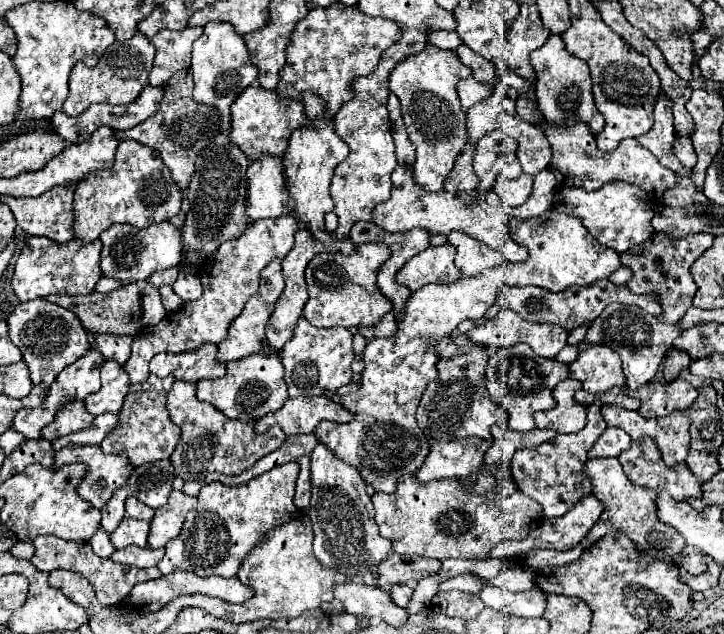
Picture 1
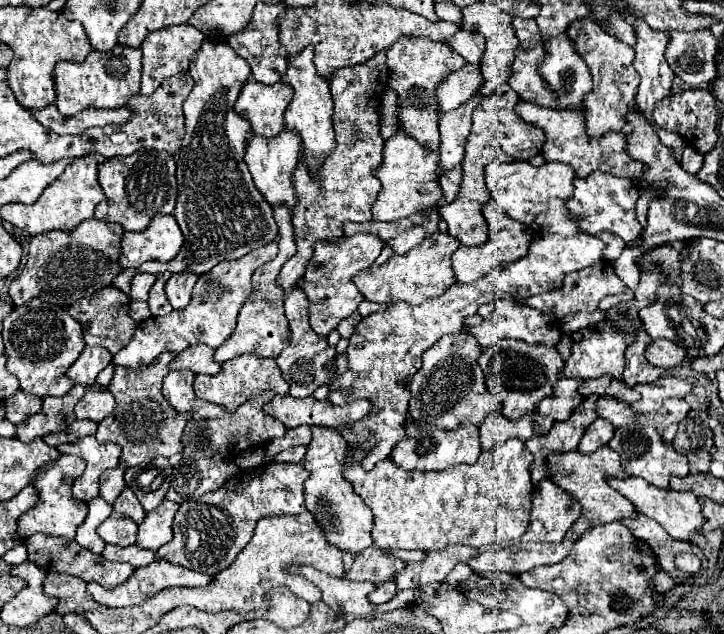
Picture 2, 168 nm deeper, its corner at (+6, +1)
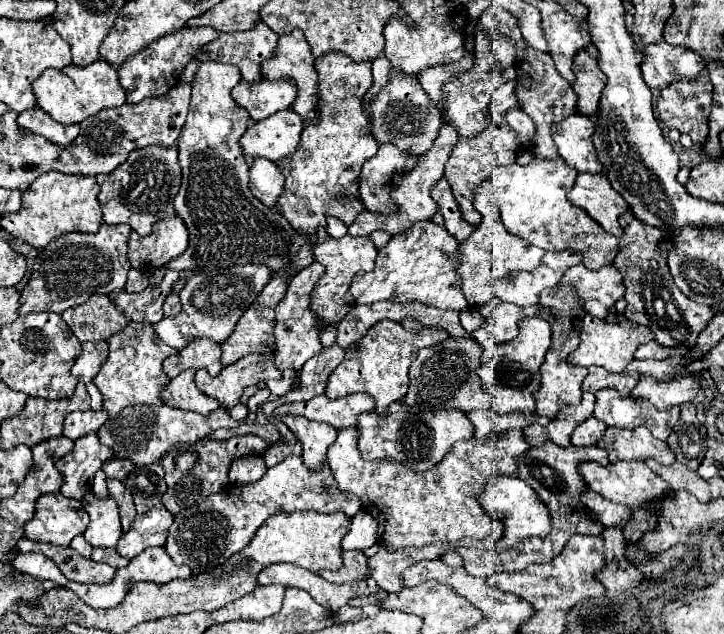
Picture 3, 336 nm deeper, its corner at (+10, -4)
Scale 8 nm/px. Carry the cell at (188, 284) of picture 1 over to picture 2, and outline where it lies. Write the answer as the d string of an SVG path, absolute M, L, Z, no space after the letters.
M192 272L172 274L168 278L168 282L166 282L166 296L168 296L168 302L172 304L172 308L180 310L180 308L188 306L196 280L198 280L198 274L192 274Z

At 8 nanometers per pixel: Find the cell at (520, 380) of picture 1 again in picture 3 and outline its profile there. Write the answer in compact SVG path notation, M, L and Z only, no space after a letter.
M528 317L520 323L520 335L504 343L496 357L478 367L478 375L482 379L482 389L492 397L492 409L496 413L512 413L512 411L534 411L534 393L540 389L540 365L550 347L550 325L540 317Z

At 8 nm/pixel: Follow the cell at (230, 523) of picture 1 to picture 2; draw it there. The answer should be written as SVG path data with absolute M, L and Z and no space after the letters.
M270 462L260 466L260 470L242 470L230 478L224 486L214 492L206 492L196 500L186 500L180 504L174 518L174 538L164 544L156 556L160 560L204 572L218 574L226 570L234 558L250 542L256 522L264 516L278 514L300 514L304 506L304 480L308 472L298 464L280 464Z

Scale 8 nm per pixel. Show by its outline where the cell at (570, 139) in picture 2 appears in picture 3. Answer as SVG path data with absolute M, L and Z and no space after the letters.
M570 115L564 121L556 123L552 139L558 147L562 159L578 169L578 173L596 173L602 171L602 163L596 157L596 149L592 147L594 123L584 115Z

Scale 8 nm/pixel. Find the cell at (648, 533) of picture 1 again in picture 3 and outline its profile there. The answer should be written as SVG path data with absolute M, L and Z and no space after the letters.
M542 443L540 447L528 447L524 455L520 455L518 461L518 477L524 479L540 497L542 503L548 503L550 515L552 515L552 531L544 539L522 539L516 543L516 547L508 549L504 557L498 557L498 553L492 551L478 551L478 549L468 549L468 547L454 547L450 551L456 551L464 559L464 569L470 575L476 577L490 577L498 571L522 571L530 563L546 563L552 561L568 543L572 535L598 535L604 525L598 523L596 515L580 503L580 493L584 487L584 479L580 477L576 465L582 461L598 461L598 463L608 463L608 453L598 447L558 447L556 443Z

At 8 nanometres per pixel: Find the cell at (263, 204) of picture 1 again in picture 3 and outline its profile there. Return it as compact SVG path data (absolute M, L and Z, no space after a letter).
M286 109L268 119L248 125L246 135L240 139L244 155L248 161L254 157L266 157L278 161L286 155L292 155L300 143L302 119L296 111Z

